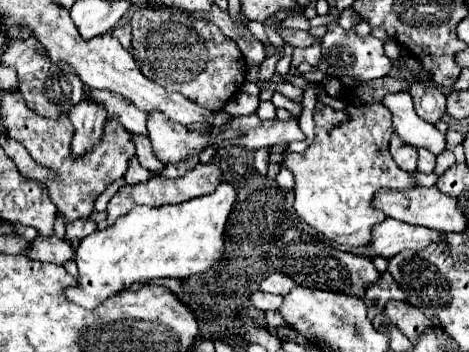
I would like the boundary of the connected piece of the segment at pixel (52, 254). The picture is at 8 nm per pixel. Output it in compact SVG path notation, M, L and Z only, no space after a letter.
M56 236L52 238L34 238L28 250L28 258L40 260L40 262L52 262L52 264L64 264L68 260L74 260L76 250L70 242L60 240Z

